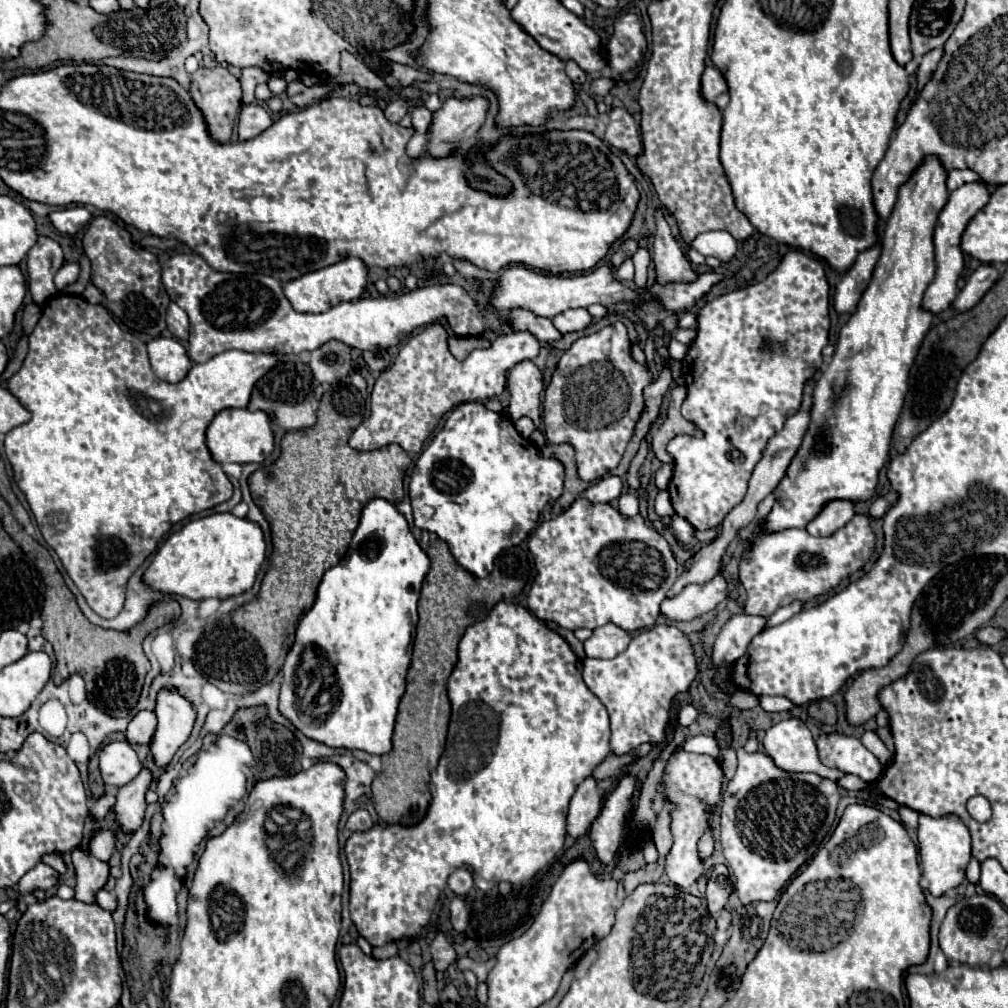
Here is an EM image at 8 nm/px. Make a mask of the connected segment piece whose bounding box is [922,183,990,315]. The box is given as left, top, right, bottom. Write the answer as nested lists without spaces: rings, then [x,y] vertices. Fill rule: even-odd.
[[[966,183],[960,189],[950,193],[948,203],[944,205],[944,209],[940,211],[938,223],[936,223],[936,231],[934,231],[934,253],[936,253],[936,277],[934,281],[928,285],[924,299],[922,299],[922,309],[930,311],[932,315],[942,313],[946,307],[950,307],[950,303],[954,301],[958,287],[956,281],[964,269],[964,253],[960,249],[960,237],[968,225],[968,221],[988,203],[988,187],[984,183]]]

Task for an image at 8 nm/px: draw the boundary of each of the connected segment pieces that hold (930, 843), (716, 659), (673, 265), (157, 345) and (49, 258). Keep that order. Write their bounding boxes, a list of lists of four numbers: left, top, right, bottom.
[[918,815,970,895],[710,613,768,669],[652,207,696,285],[148,337,192,383],[26,235,64,305]]

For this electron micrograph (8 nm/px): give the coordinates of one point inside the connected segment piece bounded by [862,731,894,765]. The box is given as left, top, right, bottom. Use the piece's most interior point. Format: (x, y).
(872, 742)

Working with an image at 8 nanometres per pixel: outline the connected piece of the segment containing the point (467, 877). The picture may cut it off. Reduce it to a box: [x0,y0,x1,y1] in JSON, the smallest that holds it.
[448,869,472,895]

